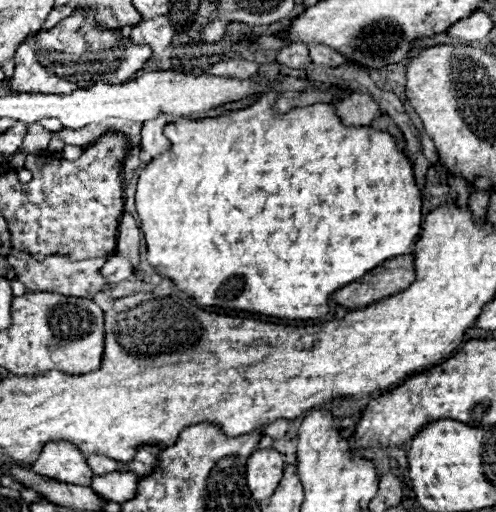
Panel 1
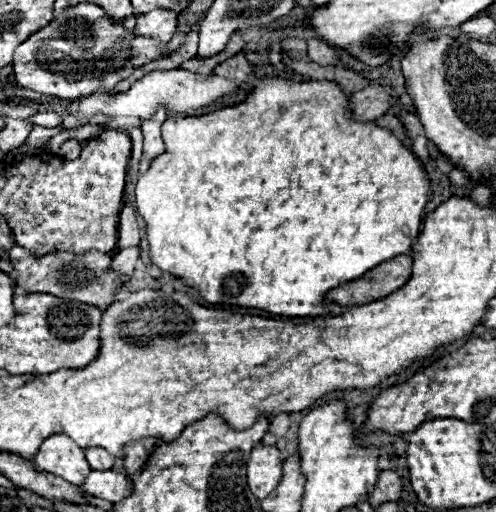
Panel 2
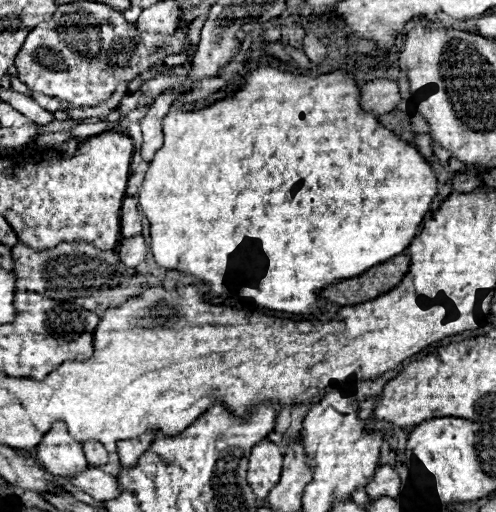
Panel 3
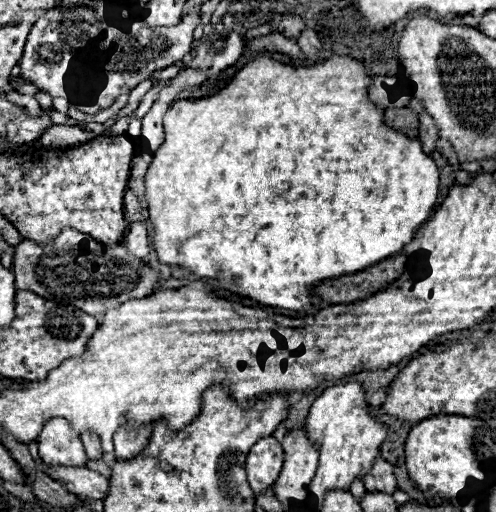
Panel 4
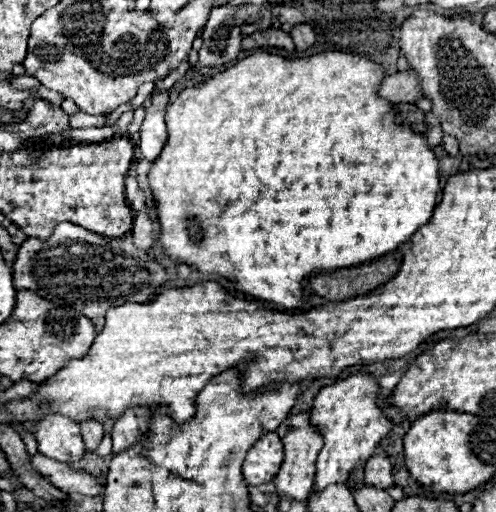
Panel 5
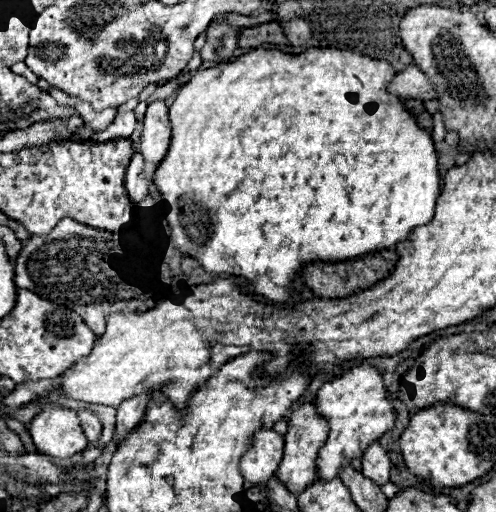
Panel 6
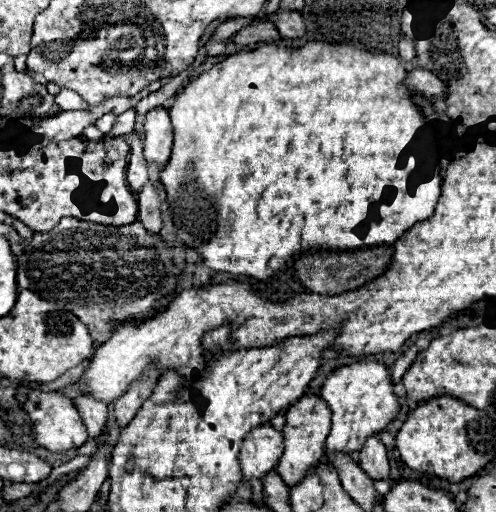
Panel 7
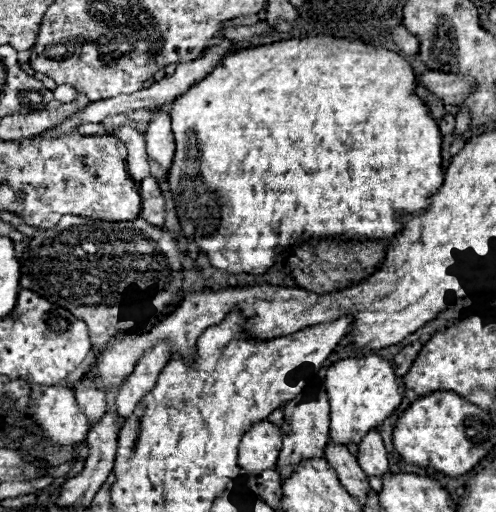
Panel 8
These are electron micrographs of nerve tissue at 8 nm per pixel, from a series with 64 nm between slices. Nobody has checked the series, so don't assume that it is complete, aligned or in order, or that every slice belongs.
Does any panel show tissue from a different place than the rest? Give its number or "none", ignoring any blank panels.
none

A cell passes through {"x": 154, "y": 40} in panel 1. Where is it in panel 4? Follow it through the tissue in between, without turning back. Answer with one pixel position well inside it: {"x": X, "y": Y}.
{"x": 166, "y": 10}

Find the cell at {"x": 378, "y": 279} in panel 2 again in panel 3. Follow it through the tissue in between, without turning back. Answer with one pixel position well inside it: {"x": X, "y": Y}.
{"x": 355, "y": 291}

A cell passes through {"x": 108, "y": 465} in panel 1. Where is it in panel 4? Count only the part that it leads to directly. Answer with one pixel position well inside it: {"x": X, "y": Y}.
{"x": 93, "y": 446}

